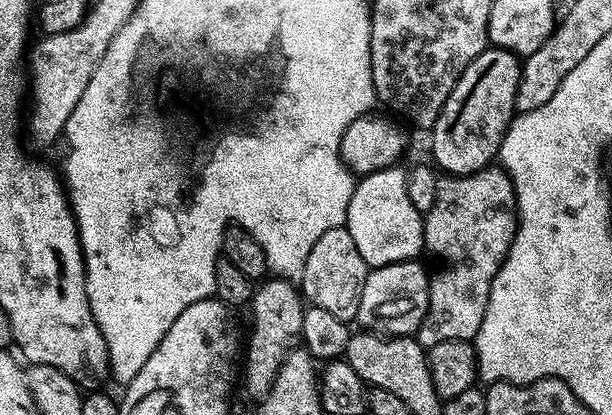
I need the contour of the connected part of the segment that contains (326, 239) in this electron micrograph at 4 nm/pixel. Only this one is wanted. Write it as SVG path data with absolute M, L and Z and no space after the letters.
M347 226L329 229L314 244L314 249L310 249L310 257L306 257L306 269L302 269L298 287L311 306L326 309L339 319L352 321L358 313L358 301L362 301L362 285L366 285L369 270L368 263L362 261L362 253L358 253L358 245L354 245L354 237L350 237Z

